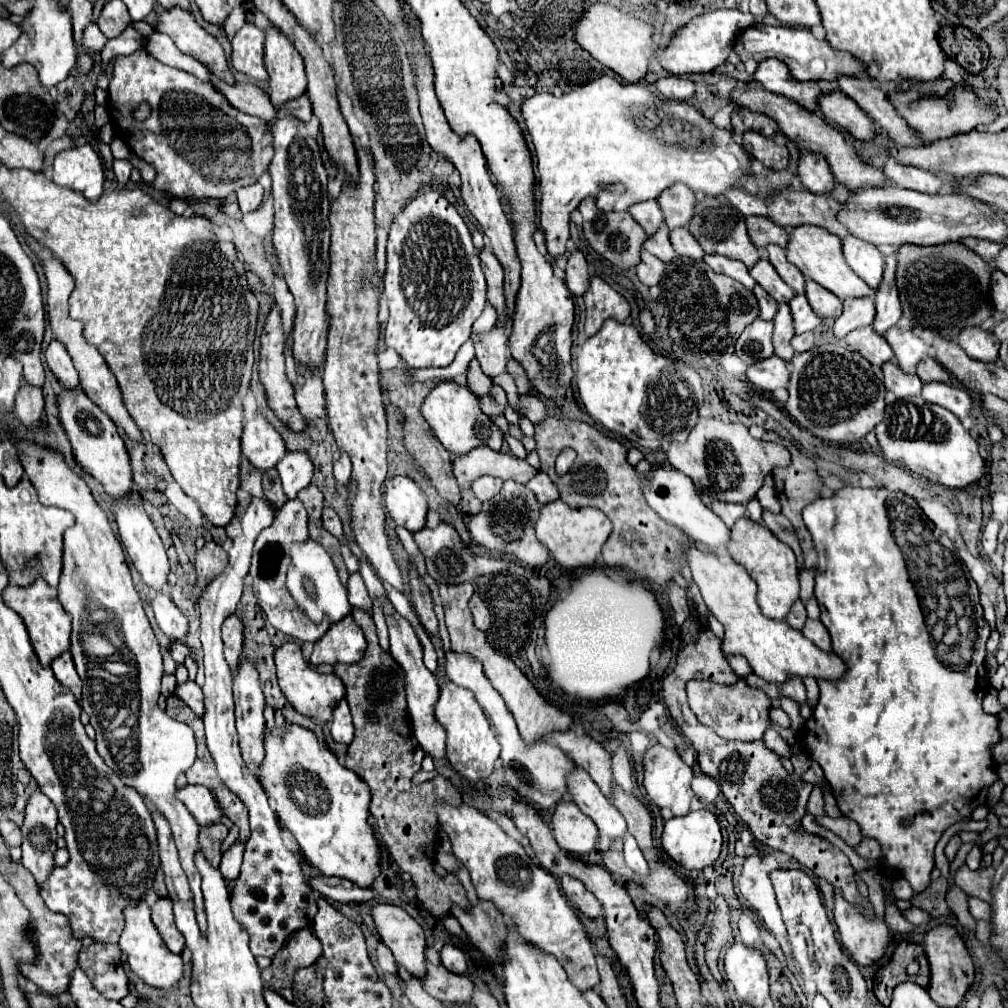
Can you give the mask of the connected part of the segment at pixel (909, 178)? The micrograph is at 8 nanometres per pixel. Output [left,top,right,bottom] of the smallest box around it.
[884,155,944,193]

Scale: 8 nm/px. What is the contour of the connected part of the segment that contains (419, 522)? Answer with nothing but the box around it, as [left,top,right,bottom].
[384,477,428,533]

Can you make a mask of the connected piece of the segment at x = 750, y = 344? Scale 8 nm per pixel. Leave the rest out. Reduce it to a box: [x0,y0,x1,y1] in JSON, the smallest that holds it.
[736,319,774,365]

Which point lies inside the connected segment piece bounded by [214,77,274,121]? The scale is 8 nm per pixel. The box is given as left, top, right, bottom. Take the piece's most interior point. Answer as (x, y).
(244, 96)

